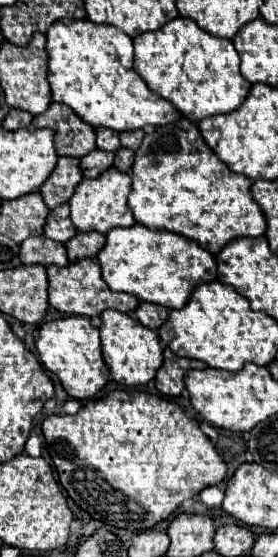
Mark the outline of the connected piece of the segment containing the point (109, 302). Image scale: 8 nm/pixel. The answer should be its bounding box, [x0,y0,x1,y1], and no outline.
[47,259,139,317]

